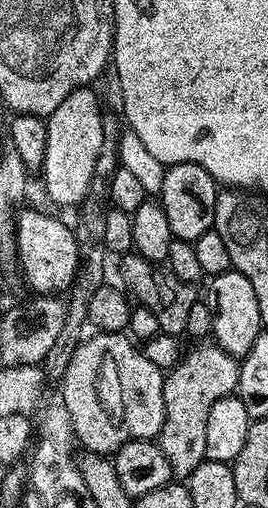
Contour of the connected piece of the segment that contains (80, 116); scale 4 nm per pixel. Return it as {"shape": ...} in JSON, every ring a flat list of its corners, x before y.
{"shape":[[90,88,68,92,60,108,46,119,48,148,40,177,46,181,46,194,62,206,77,207,85,198,91,183,96,156,104,142,103,108]]}

